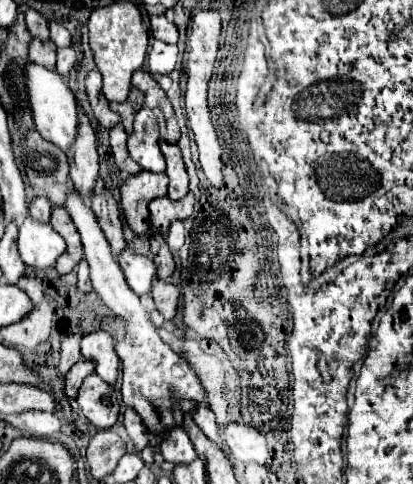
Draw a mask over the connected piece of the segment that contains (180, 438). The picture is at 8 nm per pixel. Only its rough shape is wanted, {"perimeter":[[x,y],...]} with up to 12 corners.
{"perimeter":[[183,428],[165,434],[163,458],[189,464],[197,458]]}

